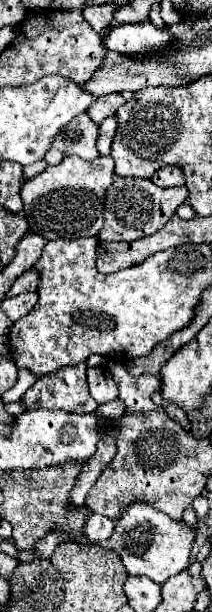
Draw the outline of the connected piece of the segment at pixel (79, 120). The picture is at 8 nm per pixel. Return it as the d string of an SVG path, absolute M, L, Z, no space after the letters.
M86 112L72 118L70 124L66 124L50 144L44 160L48 166L56 166L62 162L62 158L74 154L82 160L94 160L98 158L96 150L96 138L98 138L98 126L88 118Z

